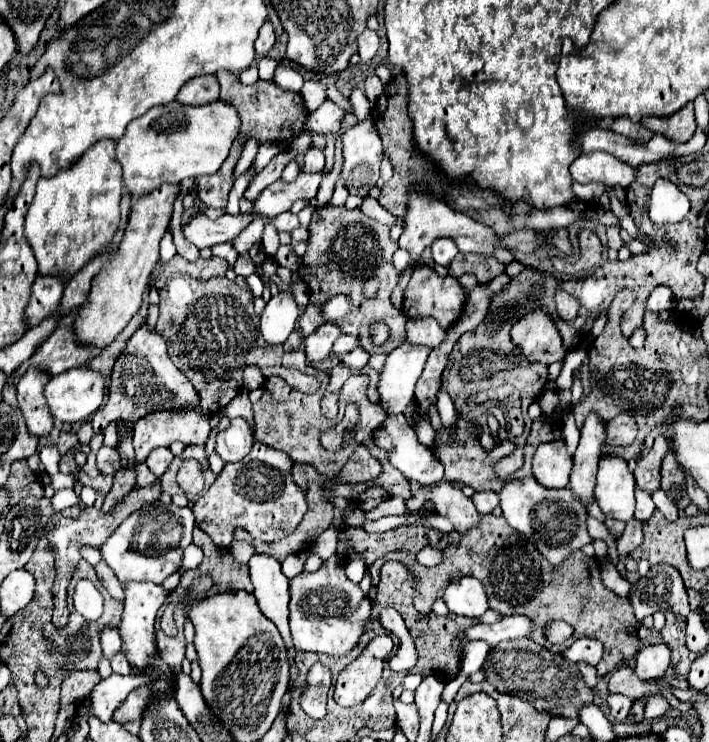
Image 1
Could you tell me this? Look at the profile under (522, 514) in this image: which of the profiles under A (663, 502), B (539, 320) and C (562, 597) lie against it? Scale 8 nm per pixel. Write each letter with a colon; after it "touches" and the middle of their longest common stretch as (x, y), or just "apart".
A: apart
B: apart
C: touches (535, 546)

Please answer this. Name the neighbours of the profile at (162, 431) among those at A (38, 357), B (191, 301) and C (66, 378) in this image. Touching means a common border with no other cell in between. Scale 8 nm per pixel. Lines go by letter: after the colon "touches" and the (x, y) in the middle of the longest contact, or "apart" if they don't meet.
A: apart
B: touches (203, 412)
C: apart

